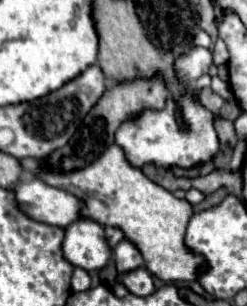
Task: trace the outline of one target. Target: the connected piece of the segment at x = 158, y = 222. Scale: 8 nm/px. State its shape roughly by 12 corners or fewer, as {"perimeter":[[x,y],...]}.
{"perimeter":[[120,145],[80,173],[36,173],[84,199],[82,217],[124,231],[158,279],[198,281],[186,199]]}

